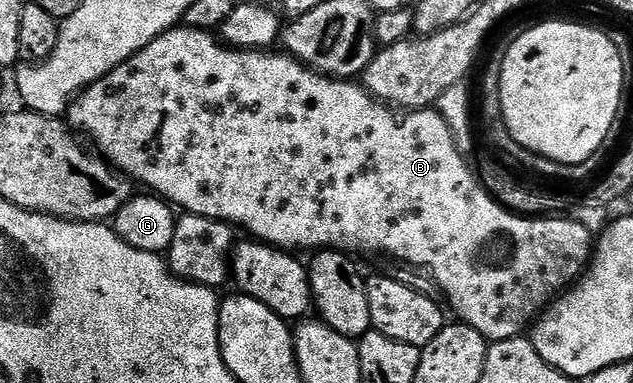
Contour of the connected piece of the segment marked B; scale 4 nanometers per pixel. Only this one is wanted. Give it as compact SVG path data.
M176 25L167 31L164 35L159 35L153 41L149 41L149 45L145 45L140 49L136 55L128 57L124 63L121 63L114 67L114 69L108 72L107 75L103 75L95 83L88 84L77 95L75 95L73 102L68 106L65 112L65 119L68 124L76 132L88 135L95 144L93 144L94 150L98 152L102 158L106 159L116 171L122 173L126 178L134 181L136 184L144 183L144 188L150 189L154 194L164 198L168 203L174 205L180 212L188 215L200 215L201 217L209 217L210 219L220 219L222 223L230 223L232 228L240 229L244 227L248 236L254 237L256 240L270 243L272 247L281 247L284 251L292 253L298 252L298 247L315 247L314 249L330 249L332 251L341 251L344 253L355 253L351 251L376 251L379 255L388 255L389 258L395 259L391 261L398 261L403 265L410 265L416 269L422 269L430 275L432 281L434 281L439 287L440 292L445 296L447 295L446 306L456 311L458 322L468 323L473 329L477 329L477 333L481 333L491 343L500 343L506 339L520 338L532 326L533 320L562 292L564 289L572 286L582 276L583 272L587 270L587 265L591 261L593 254L593 234L585 225L581 224L574 217L568 217L568 219L559 219L563 217L524 217L517 215L513 211L508 211L506 207L502 207L496 199L491 196L487 190L484 189L483 184L479 182L476 172L467 168L467 163L463 160L463 155L459 152L457 142L457 136L451 131L449 124L442 118L438 110L435 109L411 109L406 112L407 115L400 121L394 110L388 104L379 102L366 91L366 89L355 81L348 81L345 79L337 79L330 75L323 75L320 71L315 71L312 67L306 67L304 63L300 63L298 59L291 58L286 53L280 53L275 49L256 49L253 51L244 51L242 49L236 49L234 47L228 47L224 45L212 32L210 31L198 31L192 27L184 27L182 25Z

